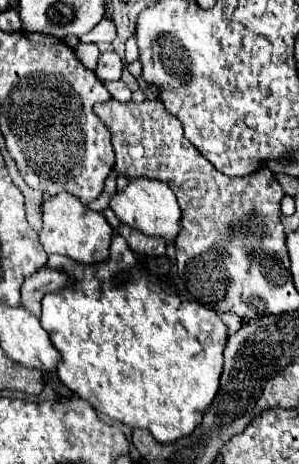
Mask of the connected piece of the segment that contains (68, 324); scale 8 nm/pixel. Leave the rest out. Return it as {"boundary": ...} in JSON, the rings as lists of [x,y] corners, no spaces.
{"boundary":[[[122,235],[112,239],[110,259],[104,263],[82,265],[64,255],[50,255],[48,267],[50,265],[76,275],[72,287],[48,293],[42,301],[42,327],[50,333],[50,339],[60,353],[60,363],[56,367],[60,381],[80,399],[88,401],[98,413],[132,429],[148,429],[160,443],[174,443],[176,439],[194,433],[220,387],[222,351],[228,327],[216,311],[188,297],[168,293],[158,279],[144,275],[134,275],[136,279],[116,287],[112,275],[120,269],[136,267],[136,255],[128,249]]]}

